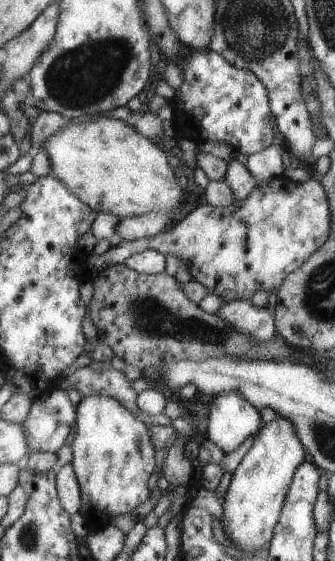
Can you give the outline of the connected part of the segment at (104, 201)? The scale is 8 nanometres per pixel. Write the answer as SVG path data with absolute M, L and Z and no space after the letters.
M97 116L94 120L74 122L48 137L40 146L46 149L51 169L77 198L98 213L111 213L122 218L144 215L161 209L173 212L184 204L183 179L176 178L166 152L153 139L142 136L132 124L110 116Z

